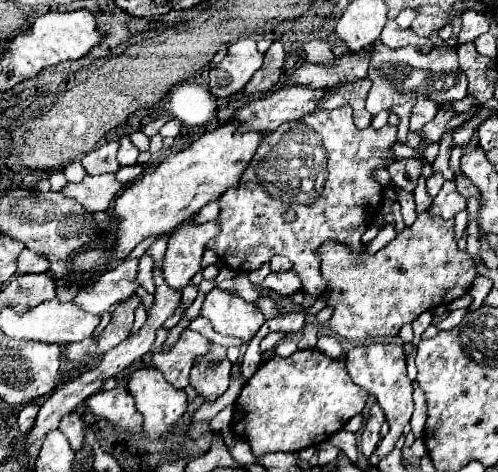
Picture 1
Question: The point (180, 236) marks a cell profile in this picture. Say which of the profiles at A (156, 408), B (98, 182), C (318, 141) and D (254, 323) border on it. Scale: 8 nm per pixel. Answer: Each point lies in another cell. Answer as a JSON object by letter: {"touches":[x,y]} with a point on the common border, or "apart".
{"A":"apart","B":"apart","C":{"touches":[215,235]},"D":"apart"}

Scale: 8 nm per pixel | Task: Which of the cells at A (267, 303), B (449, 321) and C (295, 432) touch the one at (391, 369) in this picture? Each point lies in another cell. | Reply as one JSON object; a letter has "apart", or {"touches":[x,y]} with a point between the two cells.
{"A":"apart","B":"apart","C":{"touches":[353,379]}}

